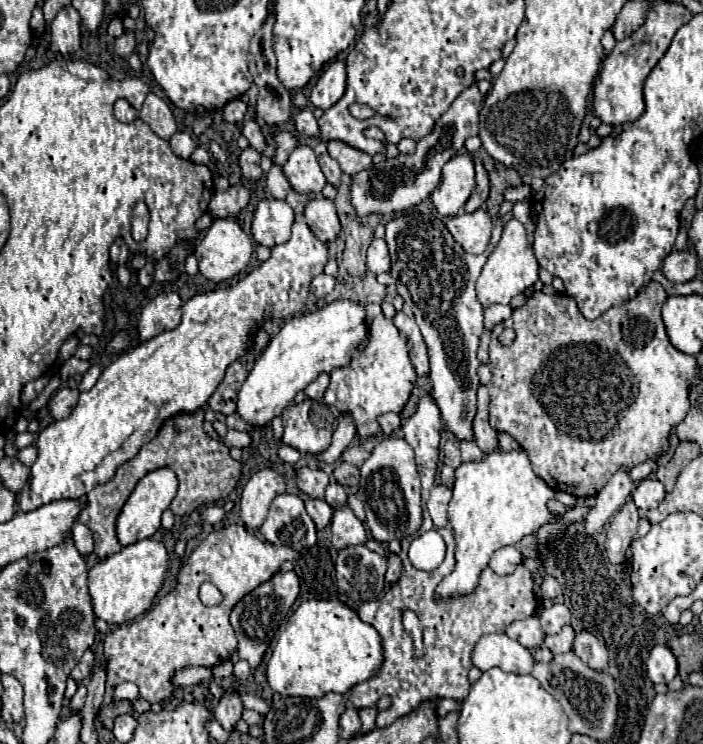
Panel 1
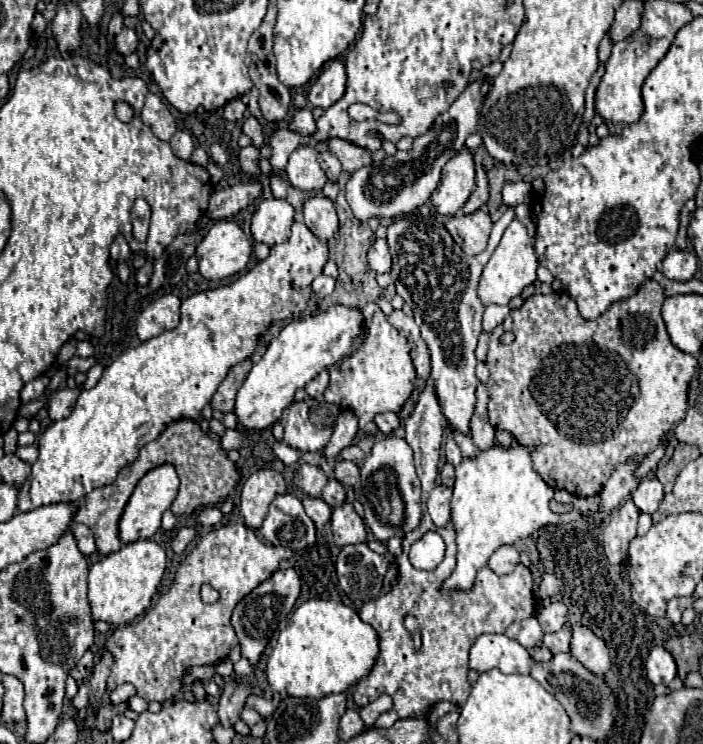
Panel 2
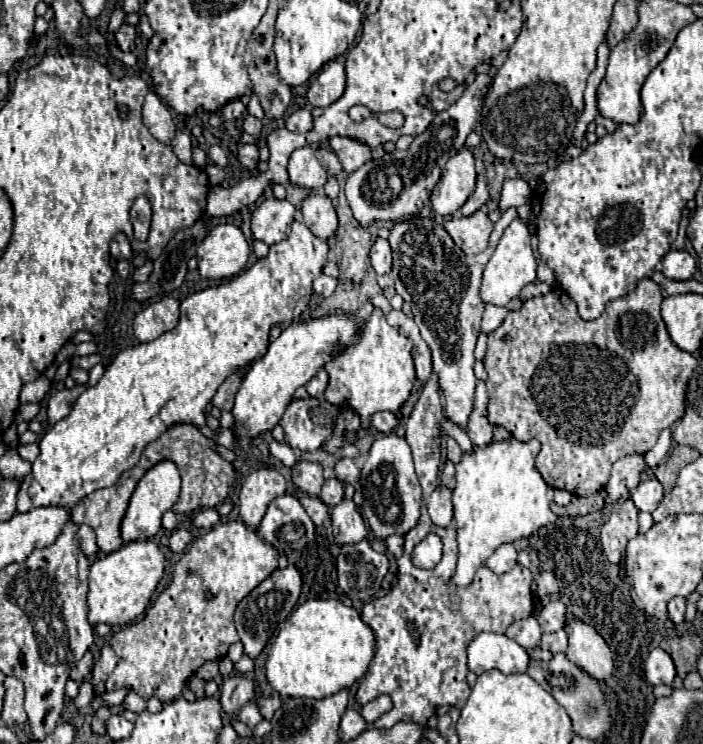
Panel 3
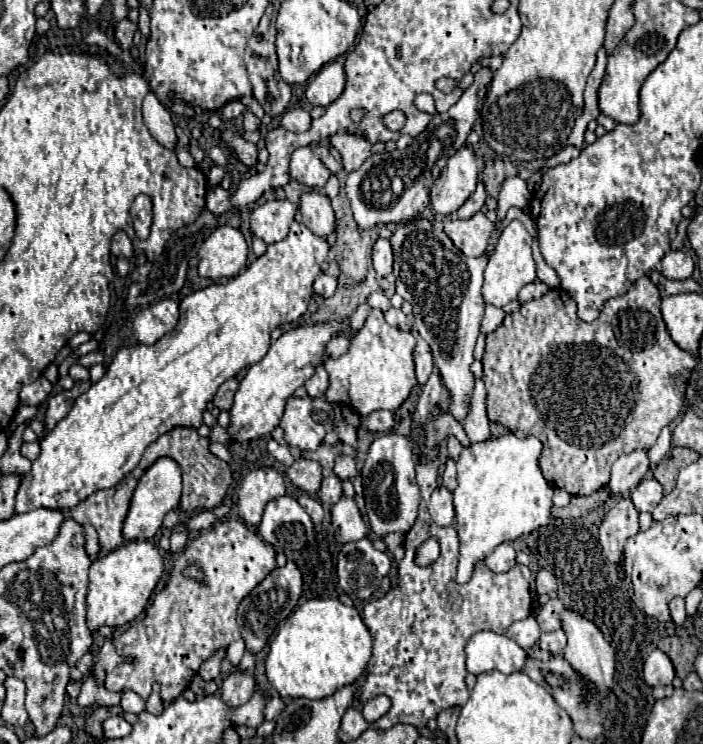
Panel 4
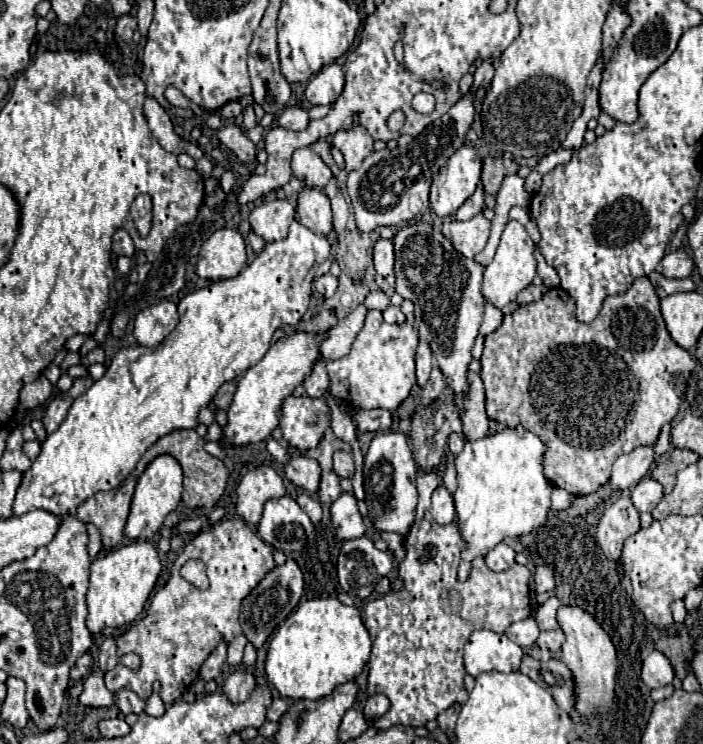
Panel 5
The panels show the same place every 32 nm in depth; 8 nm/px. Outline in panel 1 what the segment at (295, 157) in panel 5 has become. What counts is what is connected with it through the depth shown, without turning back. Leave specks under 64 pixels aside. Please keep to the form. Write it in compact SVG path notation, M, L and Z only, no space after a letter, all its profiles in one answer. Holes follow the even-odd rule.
M298 146L292 150L284 164L284 176L300 194L318 194L326 186L326 178L310 146Z

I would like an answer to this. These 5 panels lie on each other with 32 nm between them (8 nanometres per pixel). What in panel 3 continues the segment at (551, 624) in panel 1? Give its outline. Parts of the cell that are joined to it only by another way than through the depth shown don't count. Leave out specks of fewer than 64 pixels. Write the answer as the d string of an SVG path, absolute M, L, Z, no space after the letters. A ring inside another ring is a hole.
M552 600L538 612L536 618L542 626L542 632L556 632L566 624L566 606L560 600Z

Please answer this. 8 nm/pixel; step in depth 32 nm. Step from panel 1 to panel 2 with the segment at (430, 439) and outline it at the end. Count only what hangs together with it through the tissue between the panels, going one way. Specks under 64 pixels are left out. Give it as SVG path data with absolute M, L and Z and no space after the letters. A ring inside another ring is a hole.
M428 380L426 390L420 394L420 400L412 412L412 416L404 422L404 440L410 444L414 450L414 460L416 460L416 472L422 482L422 496L428 496L432 488L428 488L428 482L436 482L438 474L438 460L440 460L440 440L444 432L444 416L438 404L438 398L434 394L434 384Z

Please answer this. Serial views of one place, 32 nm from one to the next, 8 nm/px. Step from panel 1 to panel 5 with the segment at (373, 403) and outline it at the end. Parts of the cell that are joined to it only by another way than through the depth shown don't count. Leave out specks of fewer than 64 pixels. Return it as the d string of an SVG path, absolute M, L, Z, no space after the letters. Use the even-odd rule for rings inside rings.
M370 310L364 322L364 328L358 332L352 350L342 356L340 360L328 360L326 368L330 374L330 396L338 398L354 408L362 408L362 410L372 410L372 408L386 408L386 410L396 410L410 394L410 388L416 384L416 376L414 376L414 352L418 346L418 332L416 328L406 322L406 324L386 324L382 320L382 312L380 310Z

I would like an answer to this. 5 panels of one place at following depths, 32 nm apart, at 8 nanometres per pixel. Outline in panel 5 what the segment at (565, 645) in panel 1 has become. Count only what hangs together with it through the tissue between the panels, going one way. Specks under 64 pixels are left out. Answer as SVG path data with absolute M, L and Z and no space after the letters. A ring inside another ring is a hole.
M558 628L558 630L550 630L550 632L540 632L540 638L538 638L538 646L542 650L548 650L552 654L558 654L560 648L564 644L564 632Z

